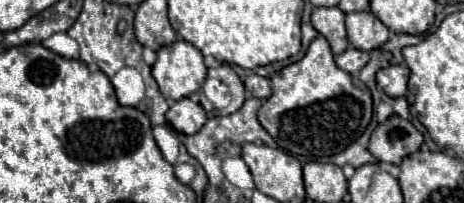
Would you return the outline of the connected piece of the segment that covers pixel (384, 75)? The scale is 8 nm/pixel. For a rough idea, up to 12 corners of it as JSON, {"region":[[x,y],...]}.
{"region":[[394,65],[378,71],[376,81],[386,95],[408,91],[410,69]]}

